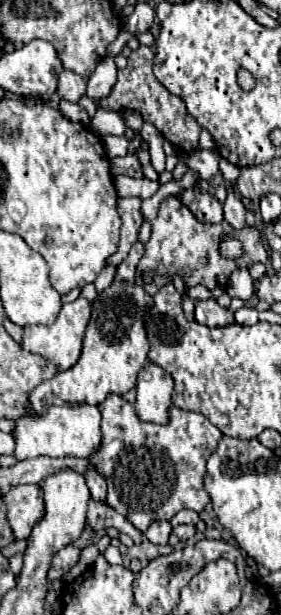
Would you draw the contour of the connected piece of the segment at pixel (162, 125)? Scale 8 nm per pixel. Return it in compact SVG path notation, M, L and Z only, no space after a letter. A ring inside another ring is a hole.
M141 45L139 49L135 49L129 59L127 59L127 67L117 71L117 83L111 91L111 95L107 99L103 99L99 105L107 107L107 109L127 109L127 111L139 111L141 117L147 123L153 123L167 141L171 141L175 147L179 147L181 151L193 151L199 145L199 133L201 127L199 123L189 115L185 101L177 95L171 95L153 75L153 49L147 45Z

